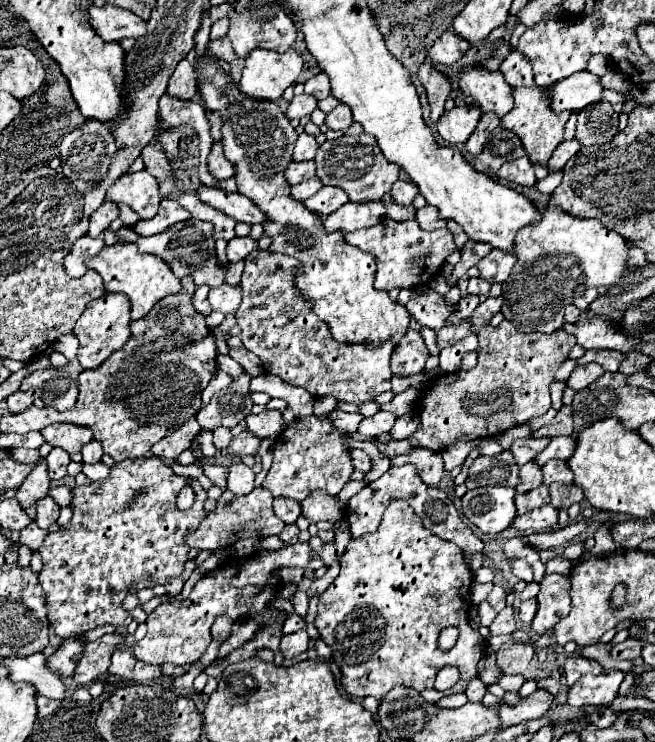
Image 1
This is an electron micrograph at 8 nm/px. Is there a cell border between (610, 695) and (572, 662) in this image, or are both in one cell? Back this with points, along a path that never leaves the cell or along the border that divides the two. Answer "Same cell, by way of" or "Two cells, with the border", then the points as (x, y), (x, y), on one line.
Two cells, with the border (570, 687), (572, 687), (572, 685), (574, 685), (576, 681), (579, 681), (580, 677), (589, 674), (599, 675), (600, 673), (602, 673), (603, 670)

